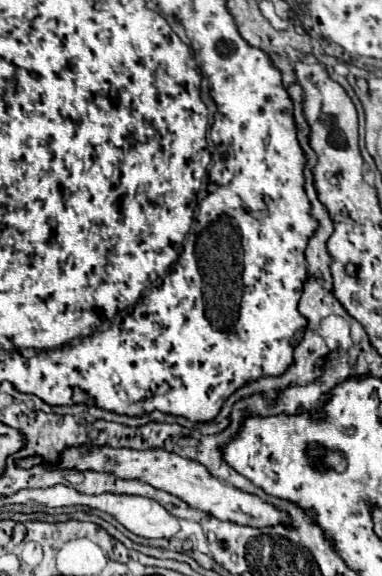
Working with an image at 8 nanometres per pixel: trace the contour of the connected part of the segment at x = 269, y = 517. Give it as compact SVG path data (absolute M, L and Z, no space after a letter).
M81 447L81 449L67 449L63 453L63 461L59 465L61 469L91 469L91 471L107 471L115 473L123 479L141 479L157 489L163 489L191 507L197 507L221 521L233 521L239 525L249 527L269 527L269 525L291 525L291 517L277 509L275 505L261 501L257 495L245 493L235 489L233 485L227 485L219 479L215 479L201 463L179 457L175 453L163 451L163 449L147 449L147 451L135 451L135 449L111 449L111 447Z

